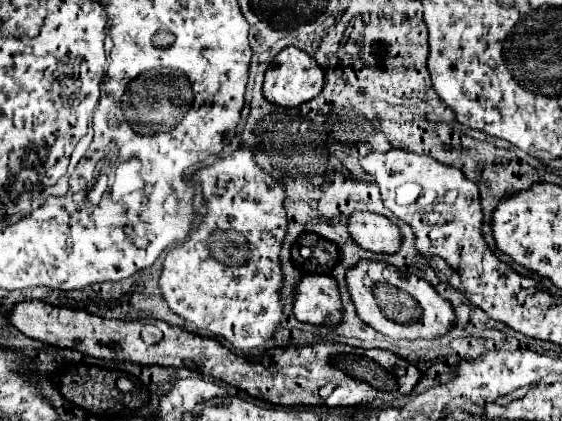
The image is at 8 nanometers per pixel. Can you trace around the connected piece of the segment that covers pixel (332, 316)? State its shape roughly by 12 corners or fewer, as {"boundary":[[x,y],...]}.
{"boundary":[[306,274],[294,292],[300,322],[334,328],[342,320],[336,280]]}

